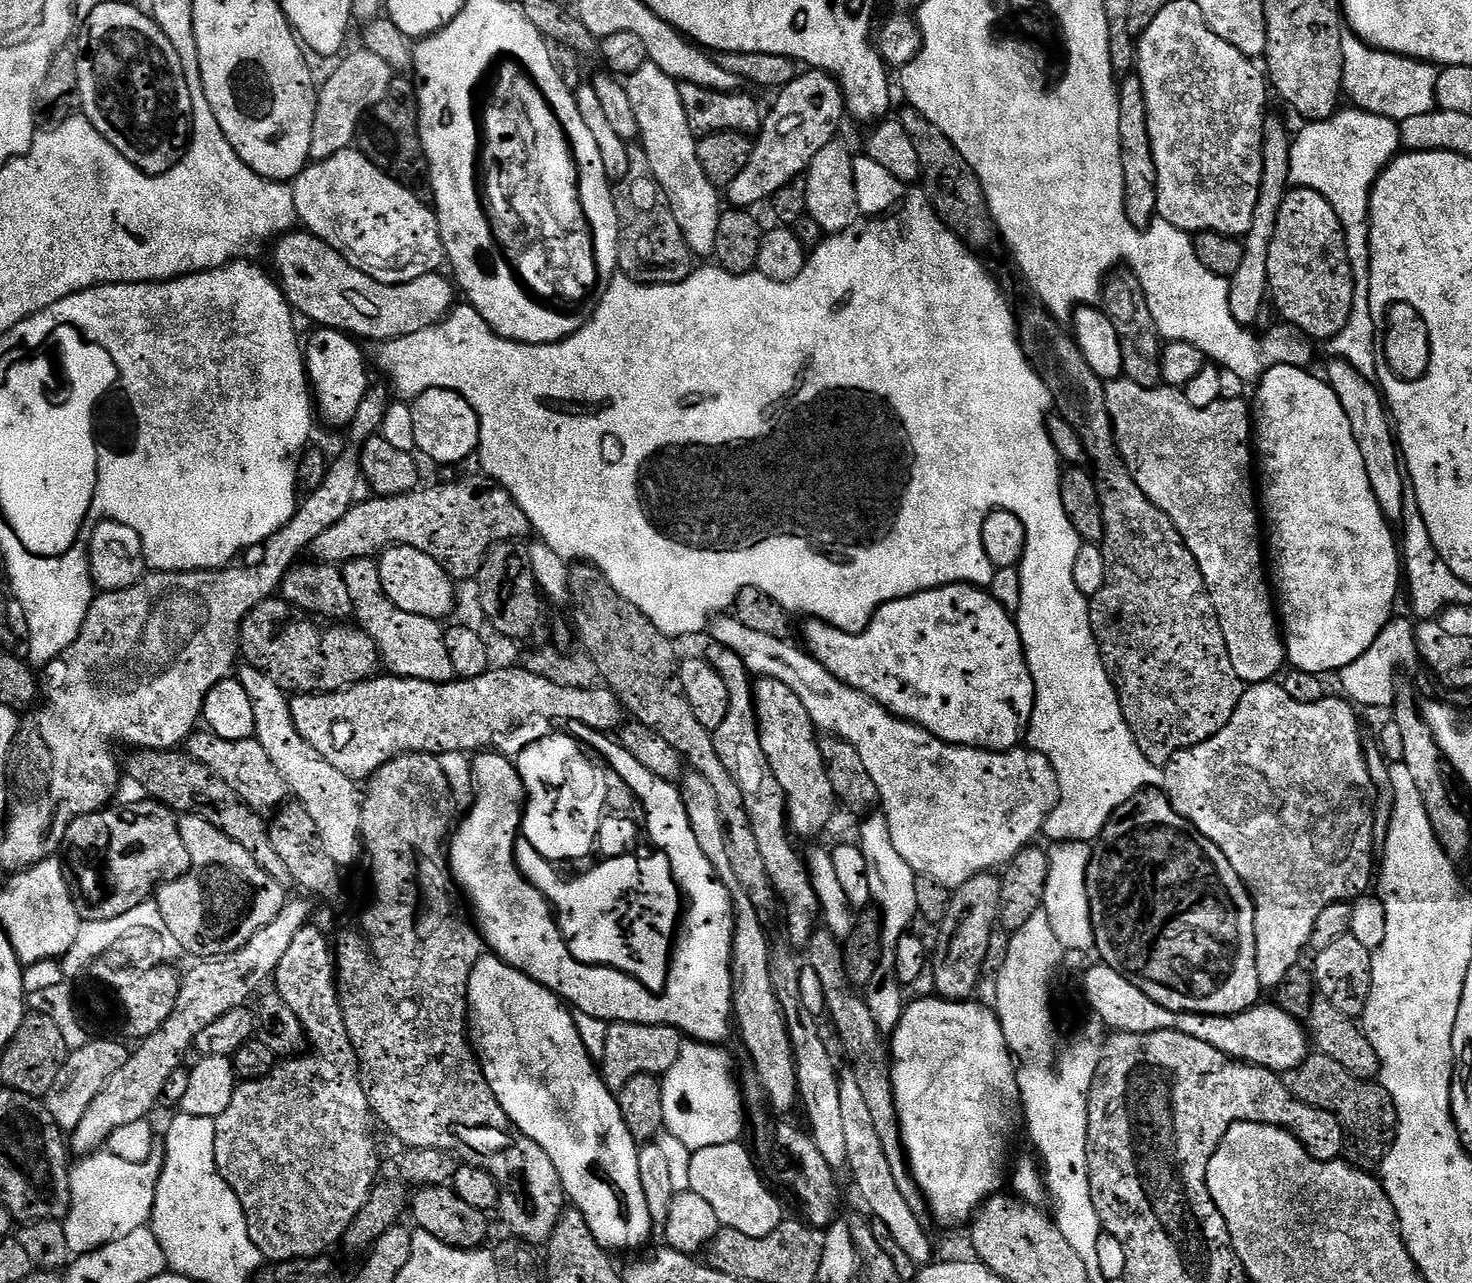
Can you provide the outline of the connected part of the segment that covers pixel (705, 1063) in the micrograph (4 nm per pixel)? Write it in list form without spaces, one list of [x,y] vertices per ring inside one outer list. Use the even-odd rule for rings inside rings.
[[[685,1043],[684,1048],[678,1054],[678,1062],[674,1062],[674,1066],[670,1066],[670,1070],[662,1076],[664,1127],[669,1135],[678,1139],[692,1152],[702,1150],[706,1146],[735,1144],[741,1139],[744,1124],[746,1128],[746,1104],[742,1099],[737,1077],[736,1080],[732,1077],[732,1064],[728,1061],[724,1050],[723,1047],[714,1044]]]

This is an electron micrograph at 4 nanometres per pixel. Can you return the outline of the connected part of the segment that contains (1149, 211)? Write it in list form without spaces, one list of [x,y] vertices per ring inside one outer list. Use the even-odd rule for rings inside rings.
[[[1128,74],[1118,84],[1118,142],[1122,150],[1122,178],[1124,179],[1124,209],[1126,218],[1141,230],[1156,216],[1158,202],[1158,170],[1150,146],[1150,126],[1146,118],[1146,94],[1139,75]]]

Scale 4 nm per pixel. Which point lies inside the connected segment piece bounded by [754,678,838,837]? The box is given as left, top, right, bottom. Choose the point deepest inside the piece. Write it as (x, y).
(791, 744)

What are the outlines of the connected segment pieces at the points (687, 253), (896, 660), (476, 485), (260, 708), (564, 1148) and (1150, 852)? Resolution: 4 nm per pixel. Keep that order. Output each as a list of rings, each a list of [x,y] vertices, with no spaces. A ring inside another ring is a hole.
[[[633,171],[625,180],[619,181],[614,188],[616,217],[620,231],[620,258],[618,268],[623,275],[629,276],[638,284],[677,284],[691,276],[694,271],[694,257],[674,214],[668,205],[662,186],[647,171]]]
[[[947,584],[941,588],[927,588],[924,592],[883,604],[877,612],[872,613],[872,620],[864,632],[843,632],[834,626],[811,618],[805,619],[803,623],[804,641],[802,644],[806,651],[818,662],[822,662],[822,666],[826,666],[826,670],[830,670],[830,674],[838,677],[843,684],[848,684],[854,690],[866,694],[898,719],[906,720],[909,724],[917,724],[919,728],[925,728],[939,740],[945,740],[947,744],[960,744],[963,748],[987,748],[989,752],[1007,752],[1017,747],[1025,739],[1036,701],[1034,682],[1024,657],[1020,629],[1017,628],[1015,619],[1010,613],[1002,610],[1002,606],[998,606],[991,591],[977,588],[971,584]]]
[[[483,474],[468,477],[465,475],[449,484],[437,483],[433,487],[421,487],[401,496],[373,495],[372,500],[361,499],[350,510],[346,510],[346,515],[338,518],[334,526],[322,530],[322,534],[314,538],[307,555],[322,564],[343,566],[350,560],[379,557],[387,548],[413,548],[422,550],[422,554],[430,554],[430,558],[434,558],[434,562],[438,562],[438,566],[442,566],[442,570],[446,570],[453,581],[461,582],[467,576],[479,577],[488,553],[496,545],[519,541],[530,532],[526,514],[520,509],[518,502],[514,502],[512,495],[502,485]]]
[[[244,666],[238,672],[241,686],[250,694],[250,702],[254,706],[254,722],[256,723],[255,739],[270,754],[270,762],[282,774],[282,778],[288,784],[289,793],[310,813],[314,818],[314,824],[318,826],[318,832],[322,842],[326,846],[326,854],[338,866],[352,864],[362,856],[362,837],[360,835],[360,806],[362,792],[357,781],[352,780],[342,770],[334,770],[302,734],[294,726],[292,717],[292,705],[285,689],[257,668]]]
[[[486,954],[480,959],[478,966],[474,966],[474,970],[470,974],[470,986],[468,987],[468,1030],[472,1046],[476,1049],[476,1058],[480,1061],[482,1070],[486,1074],[486,1082],[490,1082],[490,1090],[494,1090],[494,1098],[498,1098],[502,1110],[506,1110],[510,1122],[514,1122],[514,1126],[518,1126],[518,1130],[522,1130],[522,1134],[526,1134],[526,1138],[538,1142],[538,1146],[542,1146],[542,1150],[546,1150],[546,1154],[550,1154],[550,1162],[554,1162],[554,1170],[558,1170],[560,1181],[564,1187],[565,1197],[586,1218],[586,1222],[590,1226],[590,1230],[597,1242],[612,1254],[632,1251],[632,1253],[635,1253],[637,1250],[643,1249],[645,1247],[643,1244],[652,1236],[654,1223],[651,1218],[650,1208],[646,1202],[646,1195],[642,1188],[641,1175],[639,1173],[641,1145],[630,1134],[630,1129],[626,1126],[626,1118],[622,1118],[622,1110],[620,1109],[617,1093],[609,1088],[601,1069],[597,1065],[596,1068],[592,1065],[593,1053],[586,1050],[586,1046],[578,1034],[575,1015],[565,1007],[555,992],[550,991],[548,988],[543,988],[537,980],[532,980],[520,969],[511,968],[499,956]]]
[[[1144,788],[1122,802],[1118,810],[1114,810],[1099,838],[1094,841],[1092,861],[1086,874],[1086,894],[1090,898],[1090,918],[1096,939],[1095,951],[1100,952],[1099,959],[1118,970],[1118,974],[1122,974],[1126,982],[1134,982],[1134,986],[1138,986],[1138,990],[1142,990],[1146,998],[1158,1002],[1158,1006],[1171,1012],[1196,1012],[1200,1016],[1233,1016],[1261,1003],[1262,989],[1258,982],[1254,938],[1256,908],[1252,904],[1252,896],[1242,878],[1238,878],[1234,866],[1230,866],[1230,858],[1226,858],[1226,854],[1222,854],[1222,850],[1218,850],[1218,846],[1202,835],[1189,820],[1182,818],[1182,814],[1178,814],[1178,810],[1174,810],[1174,806],[1168,801],[1168,795],[1161,789]]]

